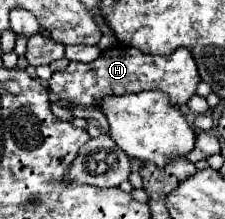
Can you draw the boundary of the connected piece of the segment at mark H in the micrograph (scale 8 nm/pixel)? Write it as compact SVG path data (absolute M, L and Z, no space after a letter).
M117 45L103 51L101 57L91 63L69 63L65 69L55 71L53 77L49 79L49 87L57 97L85 107L95 107L103 97L109 95L127 95L127 93L141 93L151 89L167 93L173 105L183 105L191 95L195 95L199 81L201 77L195 59L191 51L185 47L179 47L171 55L153 57L141 53L135 47Z

